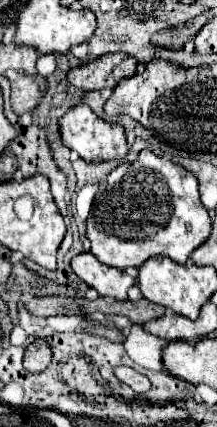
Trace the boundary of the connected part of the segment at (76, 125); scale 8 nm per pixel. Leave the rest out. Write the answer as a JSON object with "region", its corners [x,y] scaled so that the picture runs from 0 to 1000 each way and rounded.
{"region":[[[350,246],[332,251],[286,279],[276,279],[276,311],[286,311],[286,335],[350,354],[369,372],[406,382],[479,382],[479,377],[562,377],[590,363],[590,340],[581,340],[581,316],[571,297],[544,288],[498,288],[442,274],[442,265],[406,246]]]}

